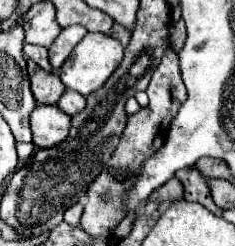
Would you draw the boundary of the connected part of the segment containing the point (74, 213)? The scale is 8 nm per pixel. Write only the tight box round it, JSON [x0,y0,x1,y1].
[64,203,83,225]

